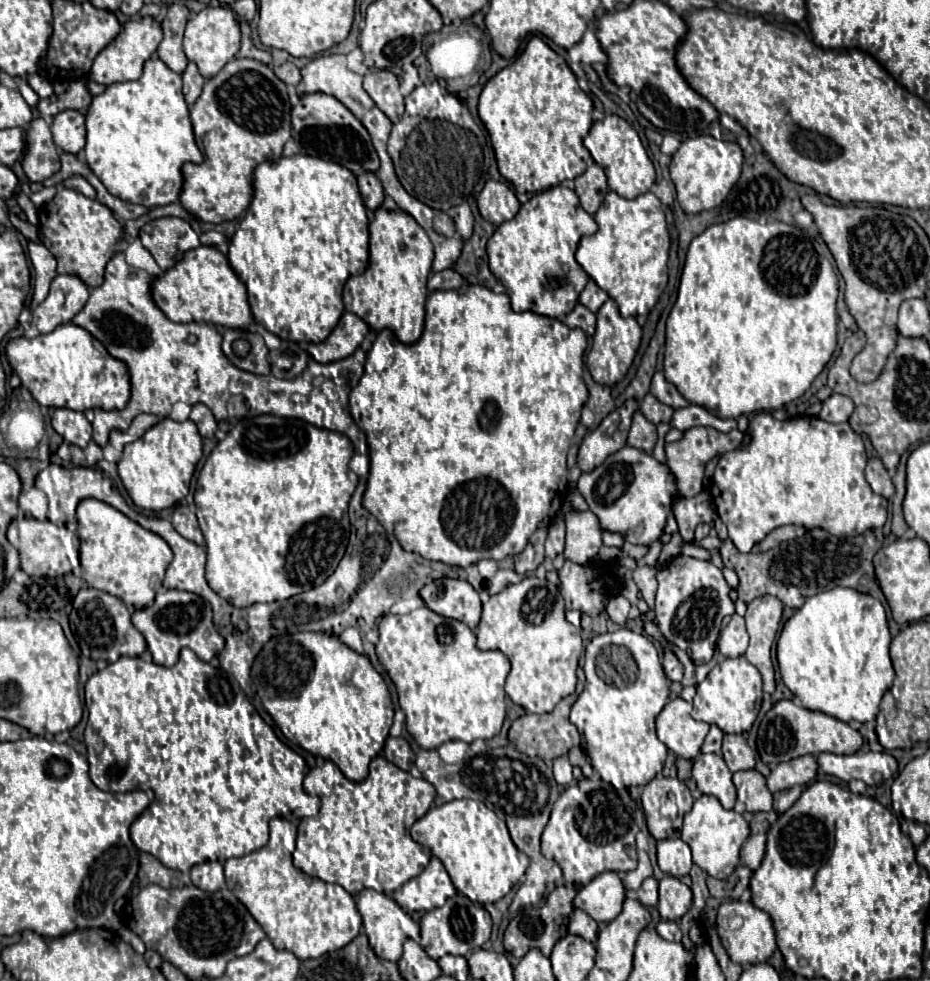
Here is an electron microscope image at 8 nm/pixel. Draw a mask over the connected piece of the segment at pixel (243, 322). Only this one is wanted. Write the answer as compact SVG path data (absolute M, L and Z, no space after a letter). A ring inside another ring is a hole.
M200 245L186 251L174 267L152 279L150 295L158 309L174 323L206 321L230 329L248 329L254 321L246 299L246 287L230 269L226 255L222 255L216 247Z

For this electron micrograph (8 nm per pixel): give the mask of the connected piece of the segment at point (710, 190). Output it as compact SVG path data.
M712 135L684 139L670 161L670 177L676 185L676 197L682 211L700 213L704 209L718 207L738 181L742 161L742 149L732 141L718 141Z

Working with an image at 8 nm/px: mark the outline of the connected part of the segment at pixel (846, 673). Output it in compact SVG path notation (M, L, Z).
M834 587L834 589L826 591L826 593L818 593L814 597L808 597L806 603L800 609L796 609L796 613L784 623L782 633L778 637L778 643L776 643L776 659L778 659L778 669L780 669L784 685L802 701L802 707L806 707L810 711L826 713L830 717L836 717L836 719L844 721L844 723L848 723L848 721L868 723L868 721L872 721L876 717L880 699L892 687L892 681L894 681L894 669L892 669L888 647L890 647L890 633L888 633L888 621L886 621L886 613L884 613L882 603L878 599L874 599L872 595L868 595L868 593L858 593L856 589L848 589L848 587Z

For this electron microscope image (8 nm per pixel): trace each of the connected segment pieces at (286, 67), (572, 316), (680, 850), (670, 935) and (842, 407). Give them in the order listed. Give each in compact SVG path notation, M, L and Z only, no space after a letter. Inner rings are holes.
M290 61L274 67L274 73L278 73L278 79L282 79L286 85L298 85L300 81L300 69Z
M578 303L578 305L566 315L564 323L566 323L568 327L572 327L572 329L580 327L586 335L594 335L594 329L596 329L596 315L594 315L590 309L586 309L584 305Z
M682 839L658 841L658 867L672 877L688 875L692 867L690 847Z
M660 921L656 925L656 931L666 941L680 941L682 939L682 931L680 931L680 927L678 927L676 921Z
M832 393L826 401L822 401L820 419L830 423L842 423L842 421L848 421L852 411L854 411L854 403L850 401L850 397Z

